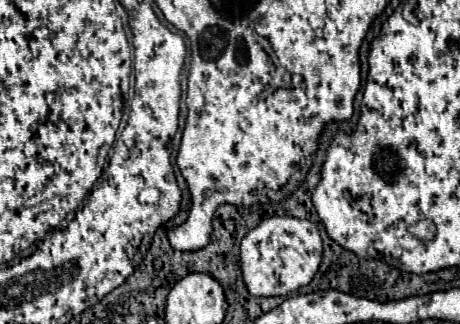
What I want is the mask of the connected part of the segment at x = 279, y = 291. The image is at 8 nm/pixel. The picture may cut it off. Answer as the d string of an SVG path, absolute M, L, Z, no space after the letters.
M274 216L252 228L240 244L240 266L252 296L288 296L310 284L322 260L322 238L314 222L292 216Z

